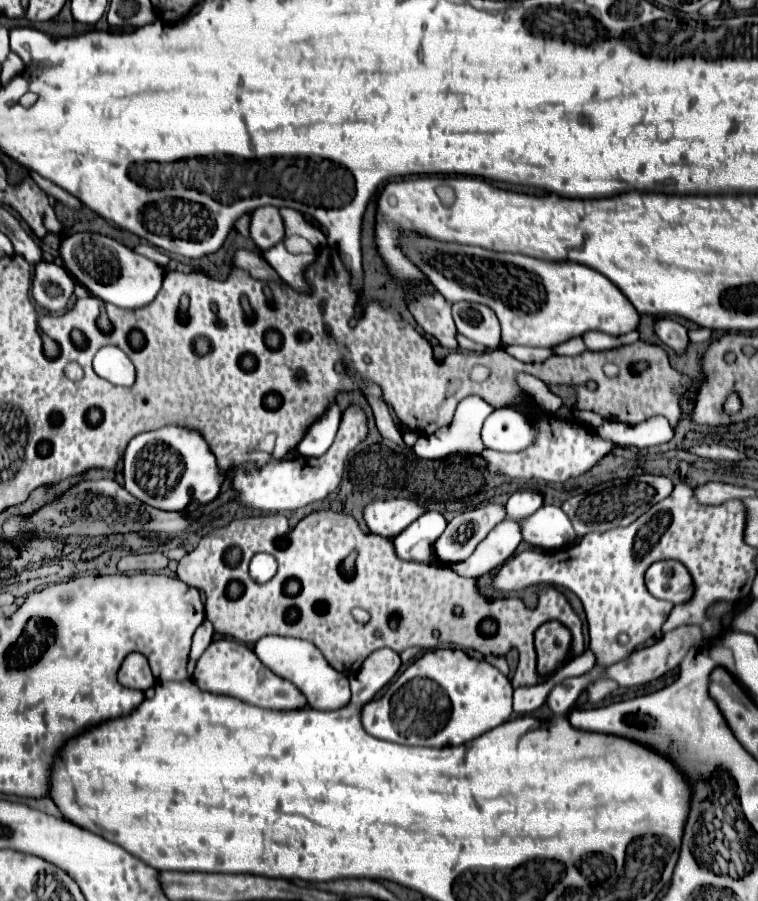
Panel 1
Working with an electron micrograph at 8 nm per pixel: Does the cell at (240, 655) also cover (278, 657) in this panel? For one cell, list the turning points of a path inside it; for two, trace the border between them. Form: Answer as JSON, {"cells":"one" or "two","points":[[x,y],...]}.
{"cells":"two","points":[[252,646],[256,656],[274,674],[290,680],[306,695],[309,705]]}

